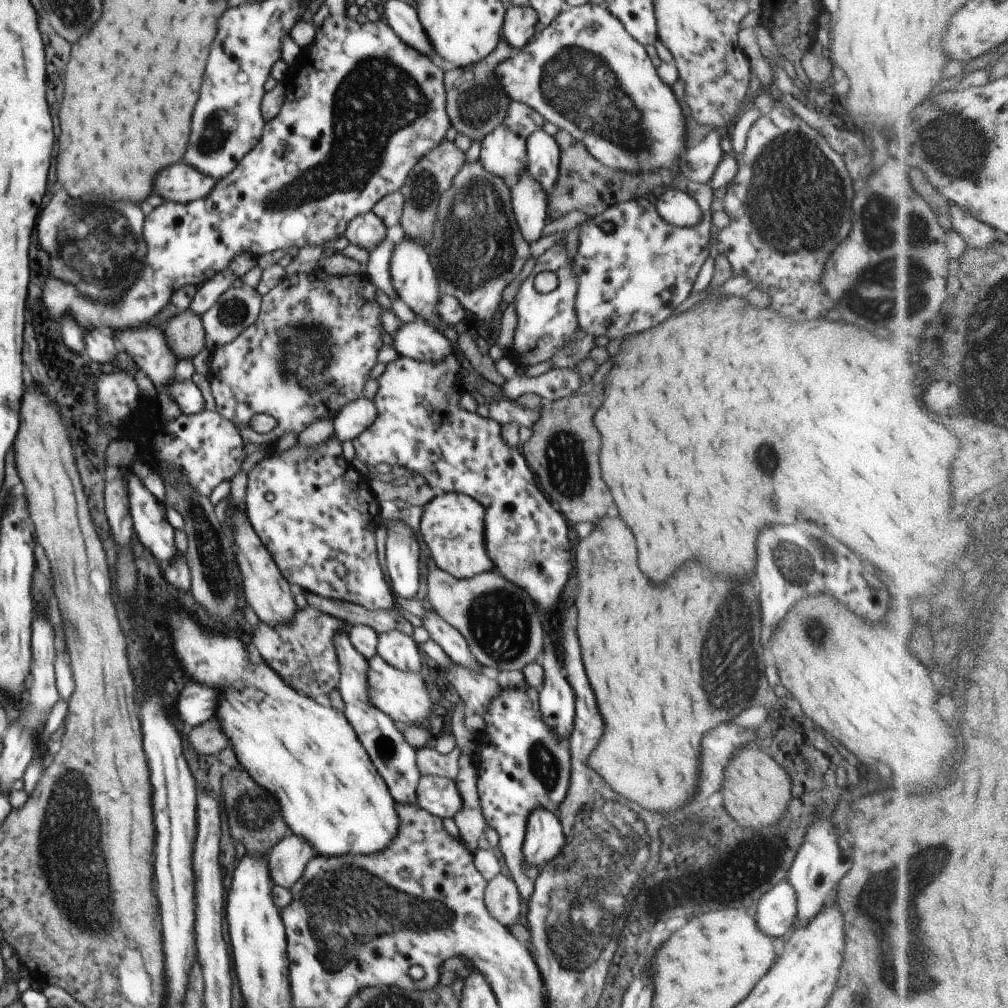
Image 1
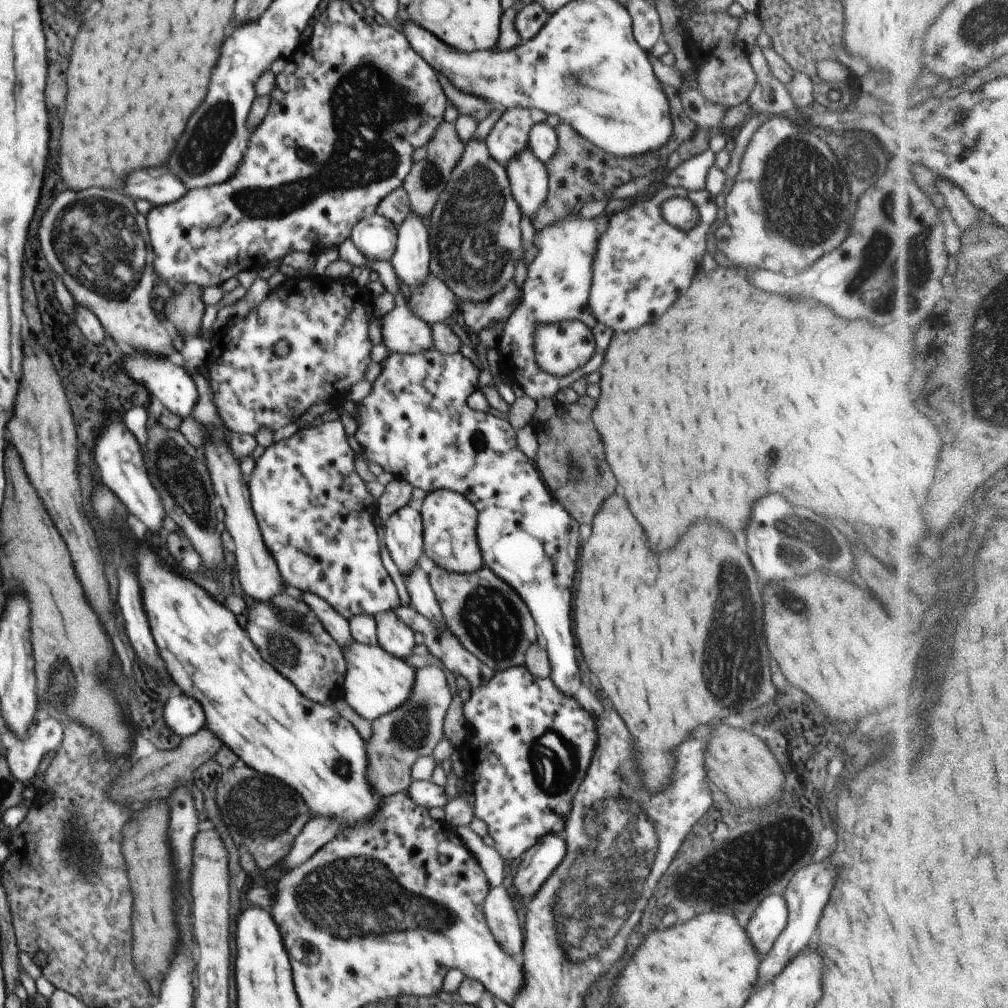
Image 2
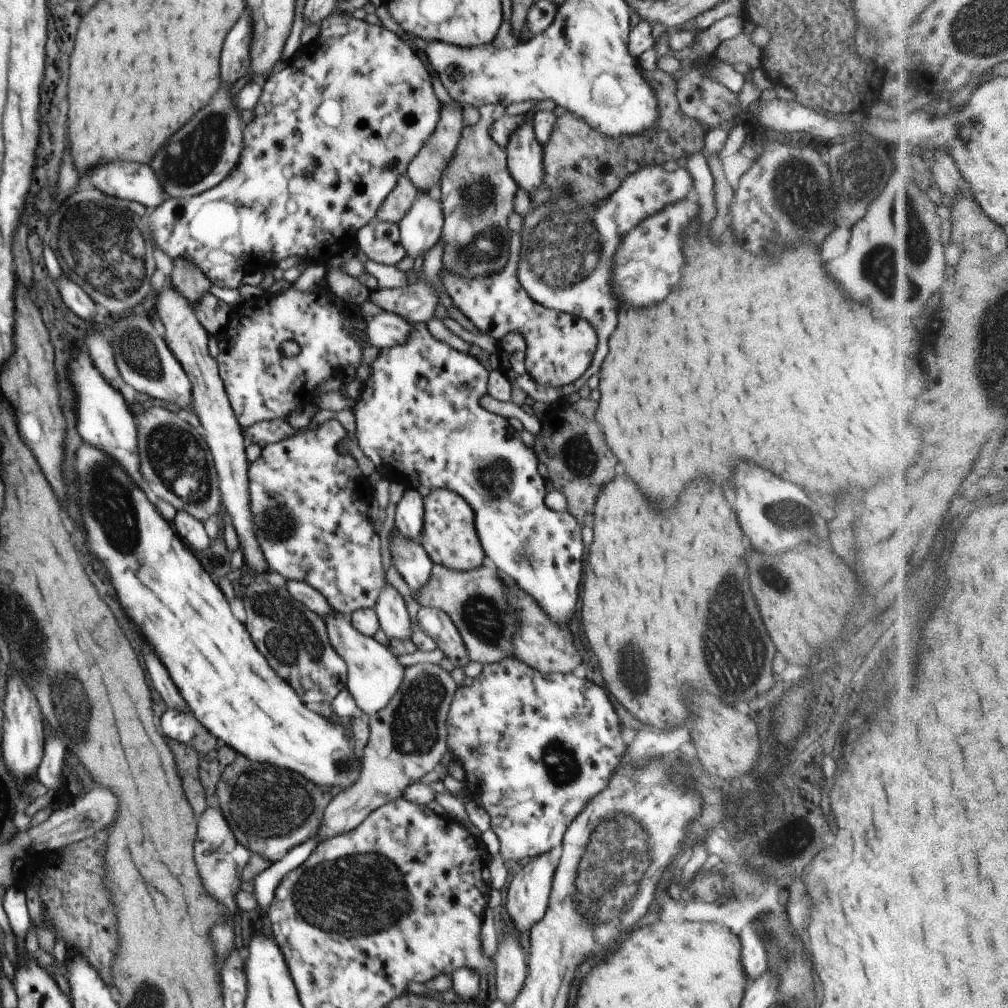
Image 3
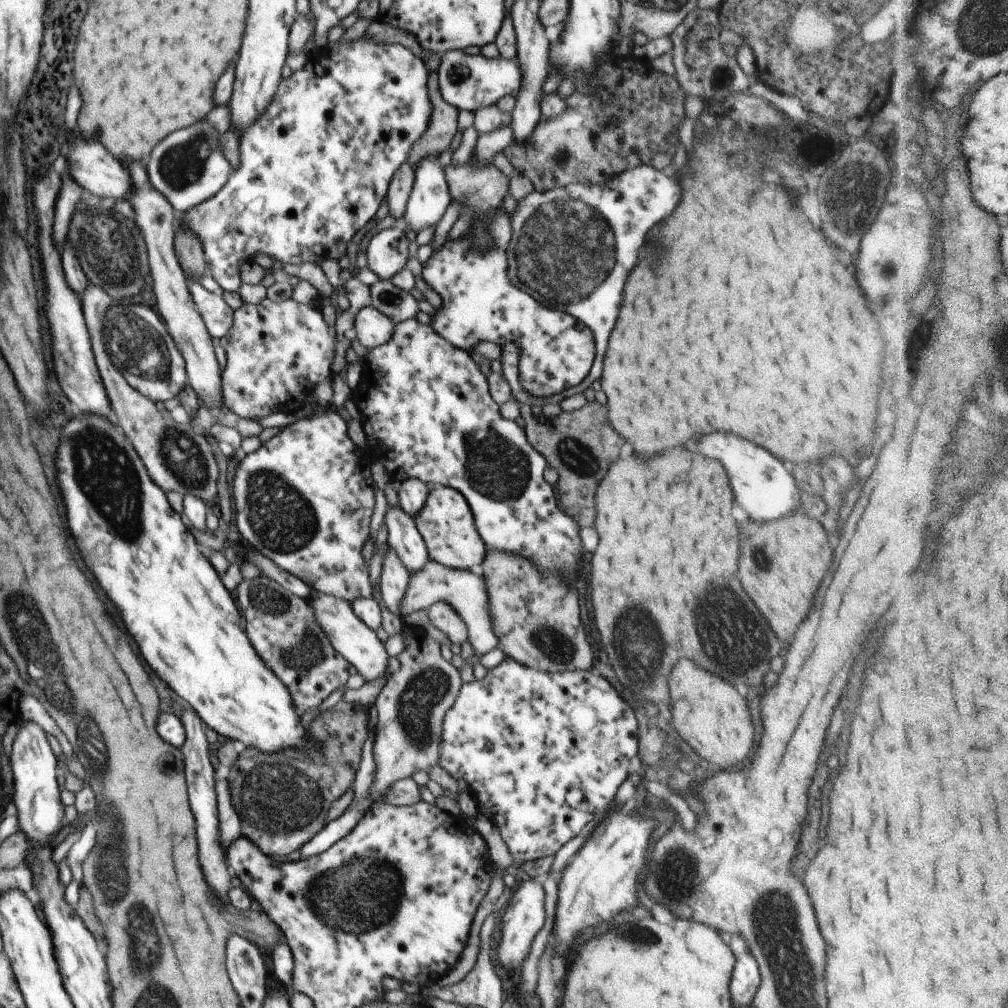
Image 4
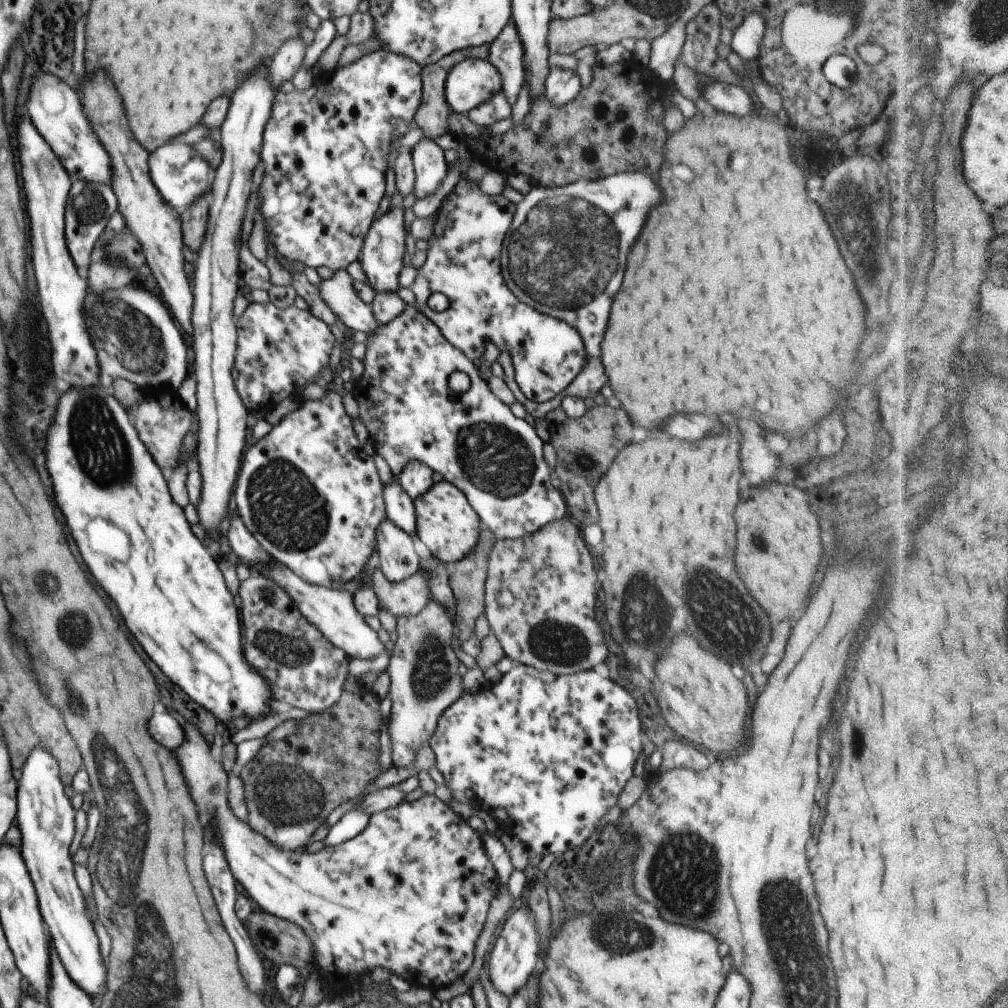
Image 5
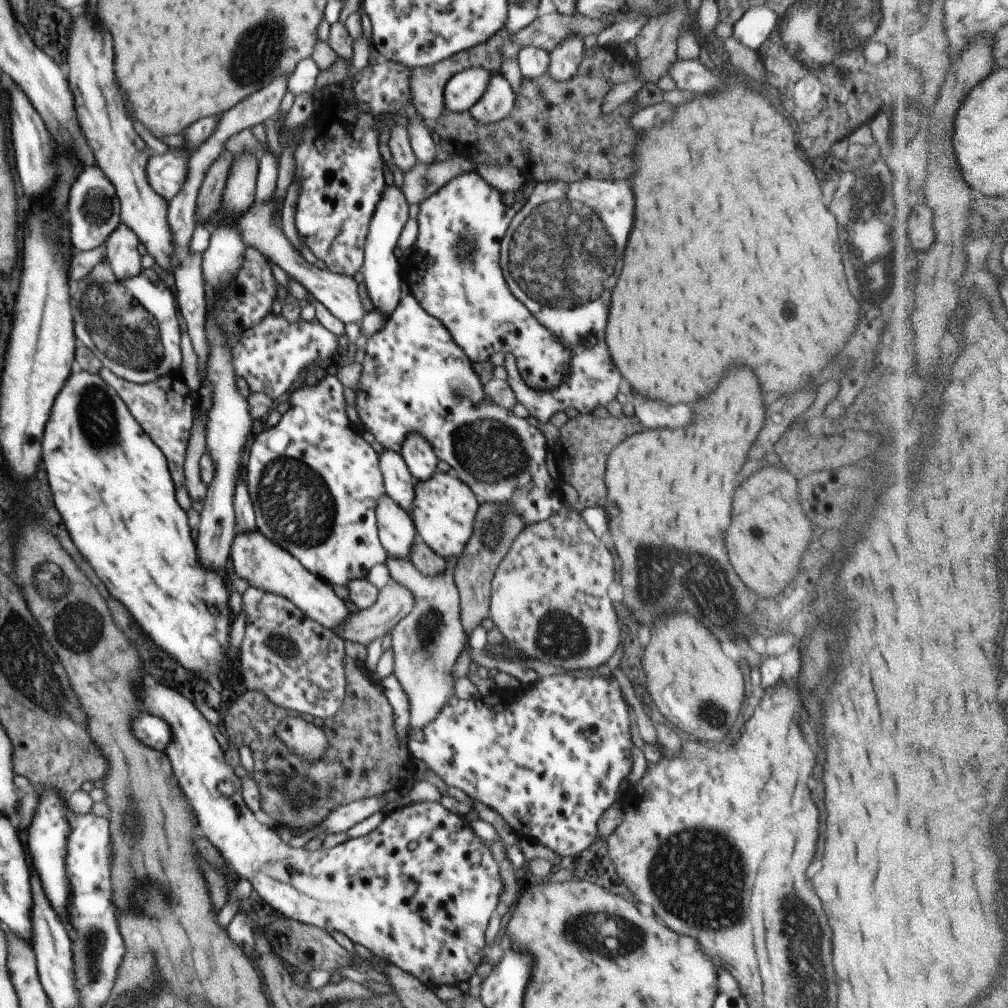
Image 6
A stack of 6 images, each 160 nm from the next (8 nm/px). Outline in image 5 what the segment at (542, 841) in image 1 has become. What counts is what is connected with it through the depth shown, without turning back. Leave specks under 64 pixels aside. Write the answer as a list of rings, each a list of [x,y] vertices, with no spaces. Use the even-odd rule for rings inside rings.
[[[522,907],[507,918],[507,923],[502,926],[502,932],[494,944],[488,964],[488,978],[492,986],[504,996],[513,997],[535,974],[539,964],[539,952],[540,937],[534,915],[528,907]]]

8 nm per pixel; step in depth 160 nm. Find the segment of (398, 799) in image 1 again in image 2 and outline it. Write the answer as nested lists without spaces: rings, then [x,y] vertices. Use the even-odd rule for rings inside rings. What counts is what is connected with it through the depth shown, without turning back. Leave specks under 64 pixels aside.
[[[303,592],[301,600],[321,620],[321,624],[341,646],[342,650],[353,641],[354,638],[349,629],[349,619],[345,619],[339,612],[336,612],[326,600],[311,592]]]

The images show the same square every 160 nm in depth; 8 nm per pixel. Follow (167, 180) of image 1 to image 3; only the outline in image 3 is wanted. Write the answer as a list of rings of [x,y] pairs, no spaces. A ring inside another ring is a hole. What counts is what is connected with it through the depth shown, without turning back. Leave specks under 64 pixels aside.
[[[98,164],[88,176],[90,184],[105,195],[127,202],[135,200],[149,211],[162,204],[160,196],[165,190],[146,164]]]

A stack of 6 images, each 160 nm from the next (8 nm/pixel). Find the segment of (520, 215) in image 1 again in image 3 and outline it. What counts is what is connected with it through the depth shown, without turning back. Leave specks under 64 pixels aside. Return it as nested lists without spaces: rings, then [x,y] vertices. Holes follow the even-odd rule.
[[[533,116],[528,117],[511,134],[505,148],[510,176],[528,194],[543,183],[543,149],[535,135]]]

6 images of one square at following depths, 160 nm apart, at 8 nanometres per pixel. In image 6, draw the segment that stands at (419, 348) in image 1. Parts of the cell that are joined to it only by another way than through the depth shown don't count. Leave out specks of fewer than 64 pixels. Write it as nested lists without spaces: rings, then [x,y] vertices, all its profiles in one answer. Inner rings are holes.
[[[274,195],[265,201],[255,200],[247,211],[235,216],[235,227],[239,230],[245,245],[258,249],[269,261],[285,270],[290,279],[304,285],[314,300],[324,304],[338,320],[344,324],[360,322],[366,312],[359,295],[359,284],[353,277],[332,272],[330,269],[321,270],[302,257],[302,253],[284,235],[281,223],[282,208],[275,203],[276,200]]]

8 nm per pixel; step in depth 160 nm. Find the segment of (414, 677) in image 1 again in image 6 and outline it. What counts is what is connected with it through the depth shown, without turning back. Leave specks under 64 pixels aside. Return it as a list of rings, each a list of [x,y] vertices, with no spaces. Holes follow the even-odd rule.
[[[258,529],[235,535],[231,544],[234,572],[247,580],[250,587],[264,589],[267,593],[283,596],[295,604],[306,616],[333,630],[347,619],[349,610],[344,600],[334,593],[333,585],[310,572],[290,552],[276,544]]]

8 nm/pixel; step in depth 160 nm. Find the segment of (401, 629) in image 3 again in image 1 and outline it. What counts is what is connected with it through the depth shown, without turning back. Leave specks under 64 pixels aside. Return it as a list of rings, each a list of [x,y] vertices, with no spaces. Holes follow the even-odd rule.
[[[395,630],[377,635],[377,653],[394,668],[424,673],[424,656],[412,636]]]

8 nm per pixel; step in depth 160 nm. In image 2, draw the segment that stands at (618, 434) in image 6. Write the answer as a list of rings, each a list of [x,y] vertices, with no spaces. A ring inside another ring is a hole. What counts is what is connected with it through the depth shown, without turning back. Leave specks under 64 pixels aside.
[[[588,395],[579,396],[551,419],[533,423],[539,446],[535,466],[553,497],[579,524],[592,524],[604,498],[616,488],[616,478],[604,458],[604,446],[591,419],[596,403],[597,399]]]

